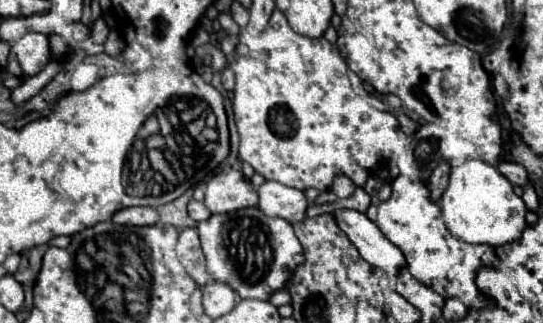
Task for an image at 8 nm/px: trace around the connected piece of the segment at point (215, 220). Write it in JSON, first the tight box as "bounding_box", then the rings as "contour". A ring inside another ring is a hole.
{"bounding_box":[198,208,304,300],"contour":[[[240,208],[226,214],[212,214],[208,220],[198,222],[198,234],[202,242],[202,250],[208,262],[208,274],[212,280],[226,282],[232,286],[240,298],[262,298],[268,300],[270,294],[278,288],[282,288],[290,276],[290,272],[304,260],[302,244],[294,234],[294,228],[290,222],[282,218],[266,216],[260,208]]]}

